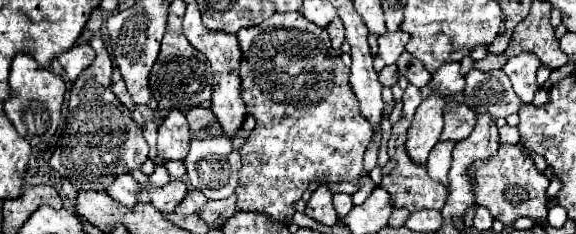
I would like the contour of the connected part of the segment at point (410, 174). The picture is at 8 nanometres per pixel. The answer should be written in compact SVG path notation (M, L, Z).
M409 86L403 94L403 112L399 122L391 128L391 138L389 138L389 160L395 162L395 168L391 170L391 174L385 174L381 178L381 186L393 196L393 206L395 208L407 208L409 212L427 208L427 210L441 210L447 202L447 186L433 180L427 172L427 164L417 164L411 160L411 156L407 154L405 148L405 140L407 140L407 130L409 130L409 122L413 120L413 114L417 110L417 106L421 104L421 92L413 86Z

